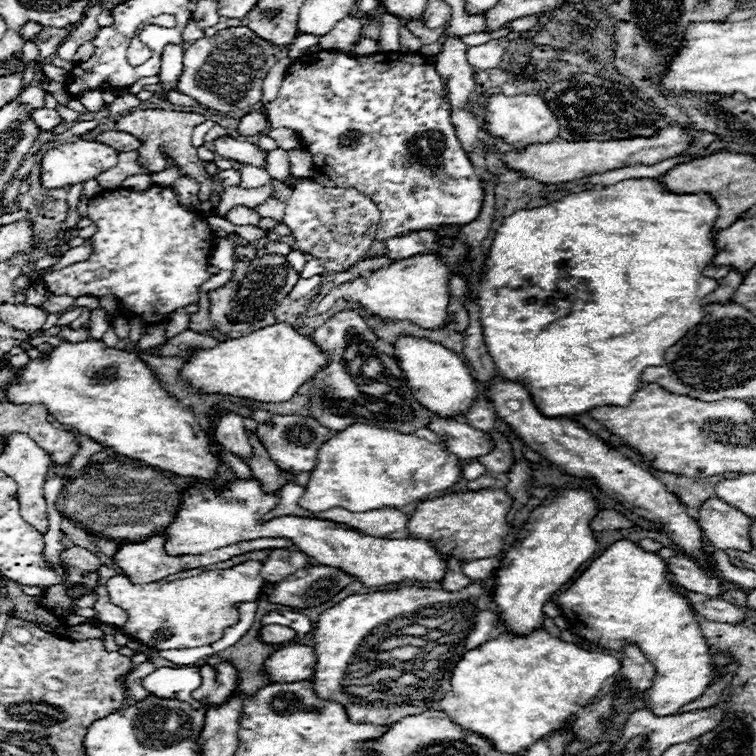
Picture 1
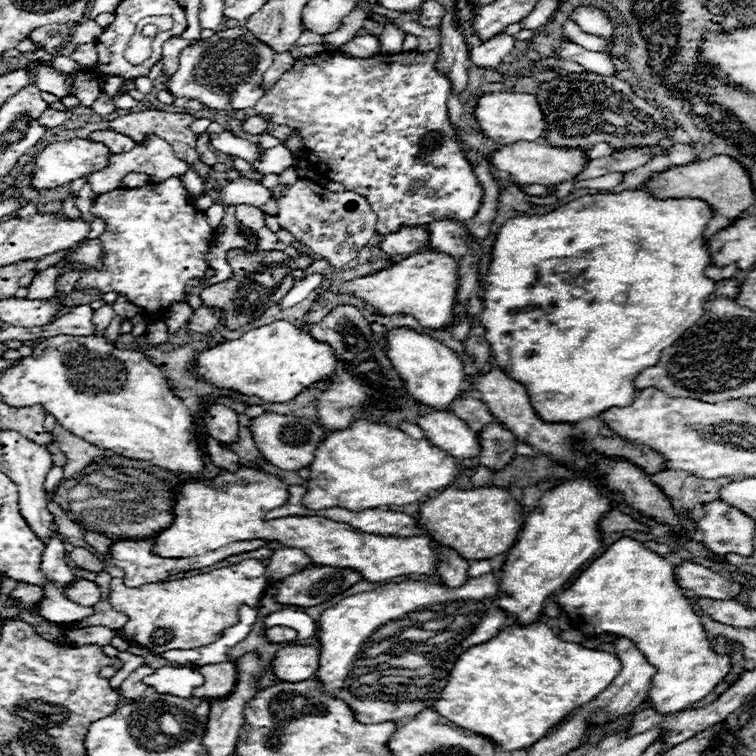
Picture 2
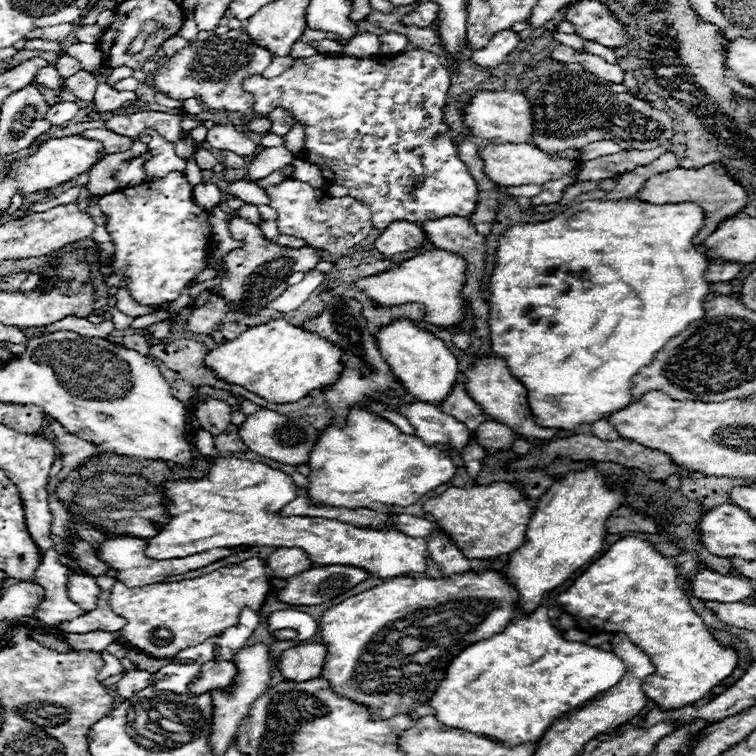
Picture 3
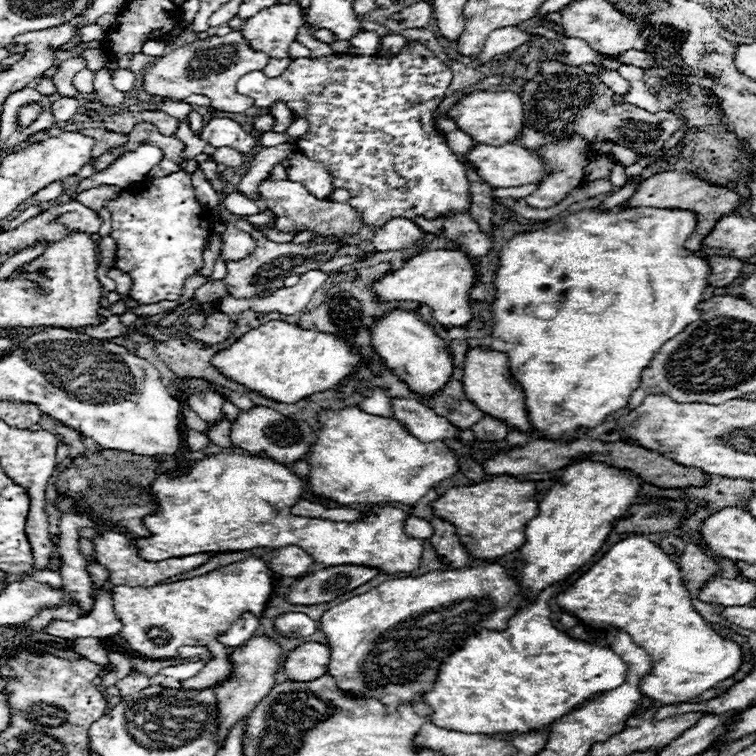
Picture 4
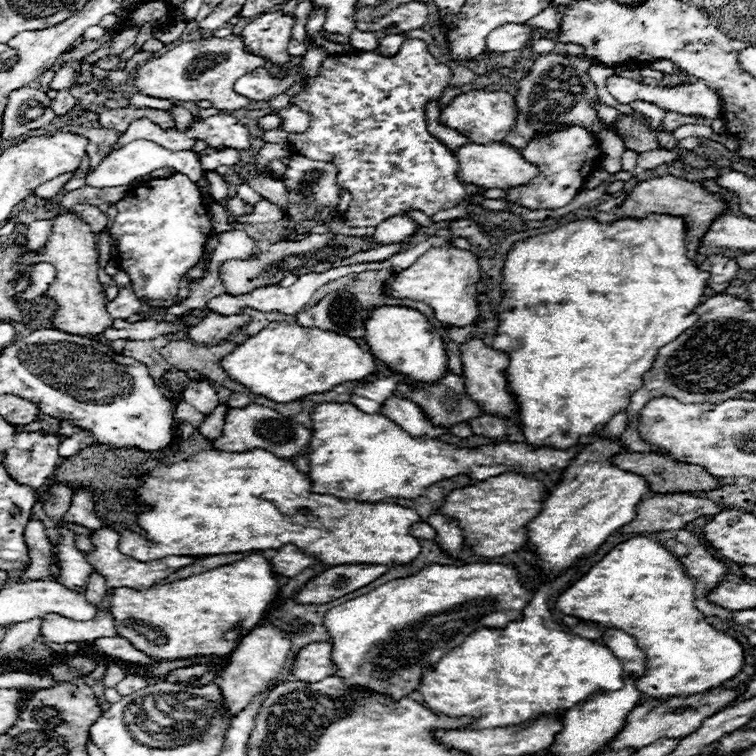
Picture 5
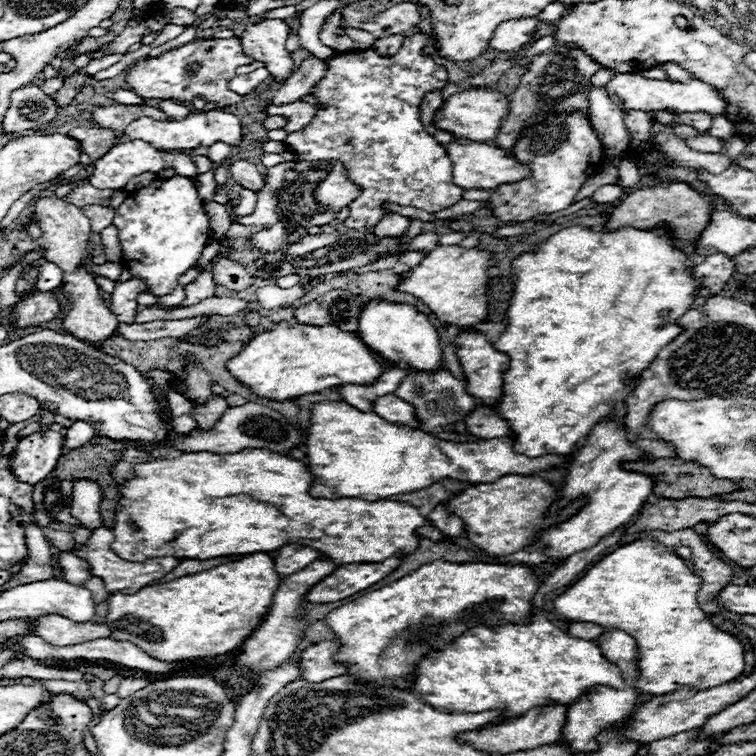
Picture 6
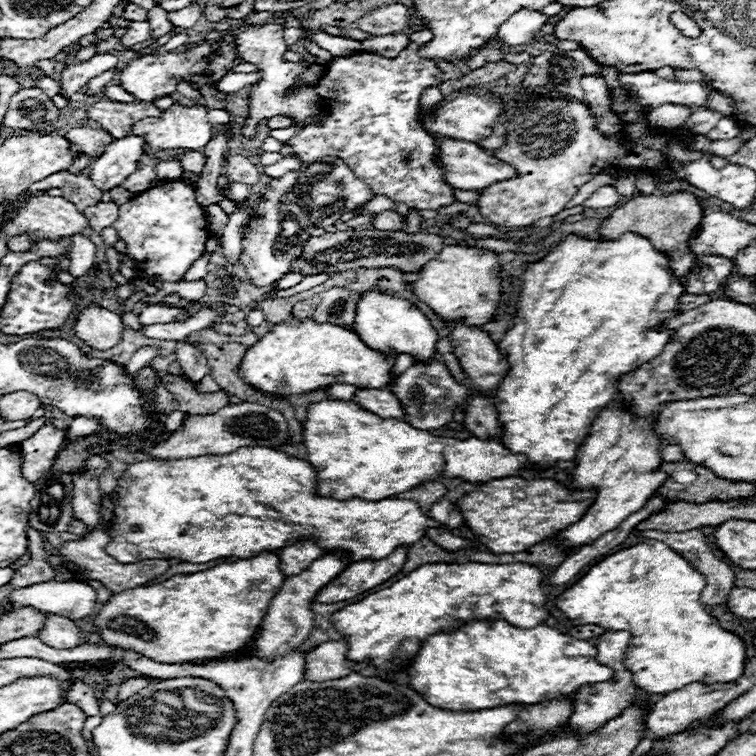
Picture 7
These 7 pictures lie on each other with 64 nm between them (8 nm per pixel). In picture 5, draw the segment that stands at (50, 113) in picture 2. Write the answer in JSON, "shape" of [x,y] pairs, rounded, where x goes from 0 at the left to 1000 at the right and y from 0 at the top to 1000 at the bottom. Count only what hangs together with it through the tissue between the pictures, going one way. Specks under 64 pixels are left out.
{"shape":[[[79,119],[77,127],[69,132],[69,146],[74,153],[87,153],[98,140],[101,140],[101,132],[87,119]]]}

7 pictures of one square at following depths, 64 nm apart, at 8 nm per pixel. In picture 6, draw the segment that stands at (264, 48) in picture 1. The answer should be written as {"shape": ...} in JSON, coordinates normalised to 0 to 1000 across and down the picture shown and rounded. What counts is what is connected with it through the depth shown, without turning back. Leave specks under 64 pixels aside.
{"shape":[[[283,50],[283,53],[257,53],[225,69],[217,69],[209,77],[193,77],[180,82],[167,101],[172,119],[188,130],[206,130],[206,132],[235,132],[235,135],[254,135],[259,127],[283,135],[288,143],[312,140],[323,130],[312,122],[302,119],[302,108],[312,101],[315,87],[336,85],[331,74],[320,69],[317,50]]]}

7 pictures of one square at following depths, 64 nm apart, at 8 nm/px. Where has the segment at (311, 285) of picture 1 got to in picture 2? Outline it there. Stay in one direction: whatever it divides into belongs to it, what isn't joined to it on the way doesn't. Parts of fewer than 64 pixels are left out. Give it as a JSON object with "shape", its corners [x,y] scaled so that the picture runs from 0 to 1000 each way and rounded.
{"shape":[[[423,365],[423,370],[394,370],[394,373],[389,373],[386,384],[370,397],[370,402],[376,407],[384,407],[384,405],[399,399],[418,378],[423,378],[423,373],[426,373],[426,365]]]}

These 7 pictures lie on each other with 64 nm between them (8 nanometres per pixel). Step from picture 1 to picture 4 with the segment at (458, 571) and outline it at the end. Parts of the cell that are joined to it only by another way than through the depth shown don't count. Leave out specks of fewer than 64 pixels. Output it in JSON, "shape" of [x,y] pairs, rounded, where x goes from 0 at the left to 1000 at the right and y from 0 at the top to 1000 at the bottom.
{"shape":[[[574,685],[569,688],[571,696],[574,696],[574,706],[569,712],[569,720],[571,725],[577,728],[579,738],[595,751],[595,754],[603,754],[603,751],[616,751],[622,749],[622,735],[616,733],[616,728],[611,725],[608,720],[608,712],[606,706],[601,704],[601,696],[582,688],[582,685]]]}

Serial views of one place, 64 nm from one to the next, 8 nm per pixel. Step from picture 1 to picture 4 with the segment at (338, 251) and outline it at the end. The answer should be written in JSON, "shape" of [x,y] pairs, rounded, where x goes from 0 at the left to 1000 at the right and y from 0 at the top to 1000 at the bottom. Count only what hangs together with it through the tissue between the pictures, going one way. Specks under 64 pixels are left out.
{"shape":[[[349,238],[341,243],[341,254],[349,265],[365,267],[365,302],[378,310],[397,310],[413,307],[413,315],[439,315],[439,317],[458,317],[460,310],[474,307],[481,302],[479,283],[466,275],[460,267],[442,267],[442,265],[421,265],[405,254],[405,246],[384,238]]]}

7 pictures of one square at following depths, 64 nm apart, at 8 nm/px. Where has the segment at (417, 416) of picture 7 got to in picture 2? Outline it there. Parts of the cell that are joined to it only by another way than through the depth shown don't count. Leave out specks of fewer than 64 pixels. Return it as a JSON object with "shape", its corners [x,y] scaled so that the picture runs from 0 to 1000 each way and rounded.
{"shape":[[[614,521],[611,526],[606,526],[601,534],[595,534],[595,542],[606,553],[616,556],[616,561],[622,566],[627,566],[630,571],[635,571],[635,566],[640,566],[643,561],[656,558],[656,553],[648,548],[646,537],[638,529],[627,526],[624,521]]]}

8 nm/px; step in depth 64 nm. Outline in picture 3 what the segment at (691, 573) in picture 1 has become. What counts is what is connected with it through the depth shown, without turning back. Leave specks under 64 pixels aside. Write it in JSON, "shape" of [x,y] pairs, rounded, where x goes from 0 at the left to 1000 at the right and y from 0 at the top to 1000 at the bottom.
{"shape":[[[929,751],[915,765],[915,786],[926,794],[947,796],[981,796],[997,786],[992,767],[976,762],[955,762],[937,751]]]}

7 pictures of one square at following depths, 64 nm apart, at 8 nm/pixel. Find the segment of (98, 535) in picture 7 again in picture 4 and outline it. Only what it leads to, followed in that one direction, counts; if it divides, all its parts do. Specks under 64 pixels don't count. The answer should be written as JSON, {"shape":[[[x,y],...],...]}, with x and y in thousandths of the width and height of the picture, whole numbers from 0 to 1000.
{"shape":[[[146,701],[135,704],[135,709],[124,712],[124,722],[127,722],[127,741],[143,751],[143,757],[146,757],[143,770],[148,775],[159,775],[159,772],[164,772],[164,775],[204,775],[225,762],[262,751],[262,749],[272,746],[278,738],[288,735],[286,730],[283,733],[272,730],[272,733],[262,733],[262,735],[238,735],[238,738],[222,738],[222,741],[212,741],[212,743],[196,743],[183,735],[183,725],[169,709],[146,704]]]}

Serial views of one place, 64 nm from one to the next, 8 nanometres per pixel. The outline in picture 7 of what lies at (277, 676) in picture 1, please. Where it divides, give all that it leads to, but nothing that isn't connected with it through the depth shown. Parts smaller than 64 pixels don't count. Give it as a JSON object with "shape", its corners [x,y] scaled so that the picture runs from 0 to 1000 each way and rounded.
{"shape":[[[455,847],[447,849],[426,849],[423,854],[405,862],[405,886],[402,897],[410,902],[431,902],[460,894],[466,889],[479,889],[484,878],[471,878],[458,870],[460,852]]]}

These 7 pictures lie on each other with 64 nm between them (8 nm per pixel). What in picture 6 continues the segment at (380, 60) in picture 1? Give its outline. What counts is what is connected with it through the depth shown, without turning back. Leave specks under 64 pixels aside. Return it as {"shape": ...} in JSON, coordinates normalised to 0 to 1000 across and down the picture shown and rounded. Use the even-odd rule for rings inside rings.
{"shape":[[[537,48],[529,69],[524,74],[500,74],[495,66],[447,71],[431,79],[431,101],[410,119],[421,132],[415,159],[399,172],[389,175],[378,190],[394,206],[394,212],[447,212],[458,222],[458,233],[476,243],[479,259],[463,270],[463,286],[455,291],[460,302],[484,302],[497,299],[505,286],[516,283],[508,270],[545,272],[558,275],[569,283],[601,272],[611,265],[611,249],[598,241],[598,214],[590,204],[590,196],[569,180],[556,161],[556,138],[561,127],[571,119],[585,119],[593,111],[593,95],[587,87],[579,87],[569,74],[558,71],[558,63],[566,58],[563,48]],[[341,90],[331,98],[317,98],[310,106],[304,106],[302,116],[310,119],[312,124],[336,124],[341,119],[347,119],[347,101],[352,101],[352,90]]]}

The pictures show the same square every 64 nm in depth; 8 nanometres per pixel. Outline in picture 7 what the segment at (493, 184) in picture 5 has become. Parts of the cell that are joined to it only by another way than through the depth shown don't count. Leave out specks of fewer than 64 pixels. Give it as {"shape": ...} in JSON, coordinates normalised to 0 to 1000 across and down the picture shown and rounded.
{"shape":[[[579,183],[577,190],[579,190],[579,198],[582,198],[582,201],[579,201],[579,209],[582,209],[582,214],[585,214],[587,222],[590,222],[587,238],[590,238],[598,249],[603,249],[603,251],[640,251],[640,249],[646,249],[648,243],[656,243],[656,241],[675,238],[675,235],[685,233],[683,222],[677,222],[675,217],[659,212],[651,198],[635,196],[635,193],[627,190],[627,188],[598,185],[598,183]]]}

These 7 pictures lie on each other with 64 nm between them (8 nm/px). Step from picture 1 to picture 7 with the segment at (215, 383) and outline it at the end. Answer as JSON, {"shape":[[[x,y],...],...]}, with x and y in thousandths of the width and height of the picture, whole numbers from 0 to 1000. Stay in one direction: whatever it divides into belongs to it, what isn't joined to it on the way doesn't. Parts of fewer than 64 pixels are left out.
{"shape":[[[407,421],[394,429],[365,429],[362,437],[325,463],[325,471],[315,484],[315,497],[360,524],[384,524],[426,516],[437,508],[505,513],[516,505],[519,481],[521,471],[487,460],[468,437],[444,429],[418,429]]]}

